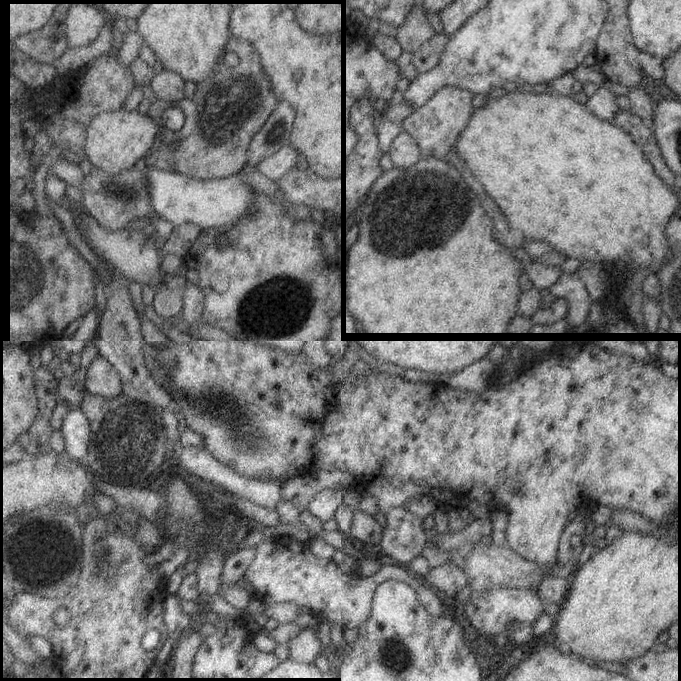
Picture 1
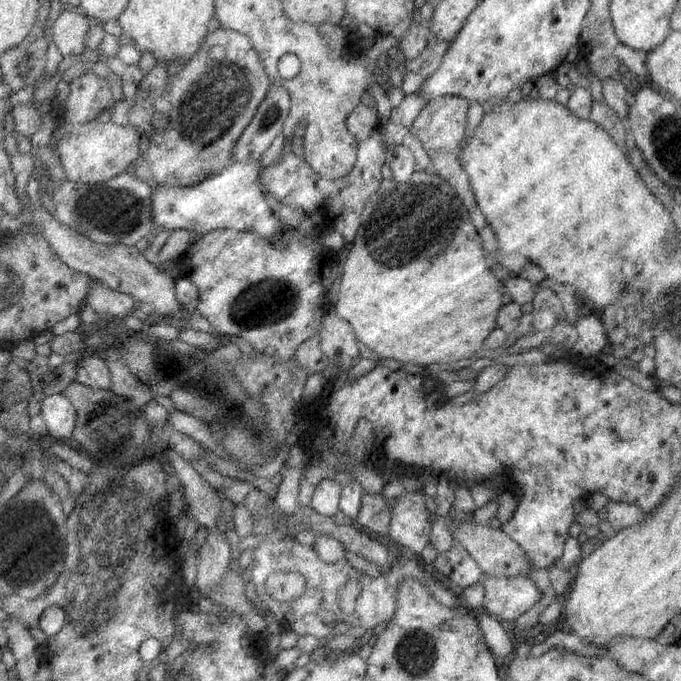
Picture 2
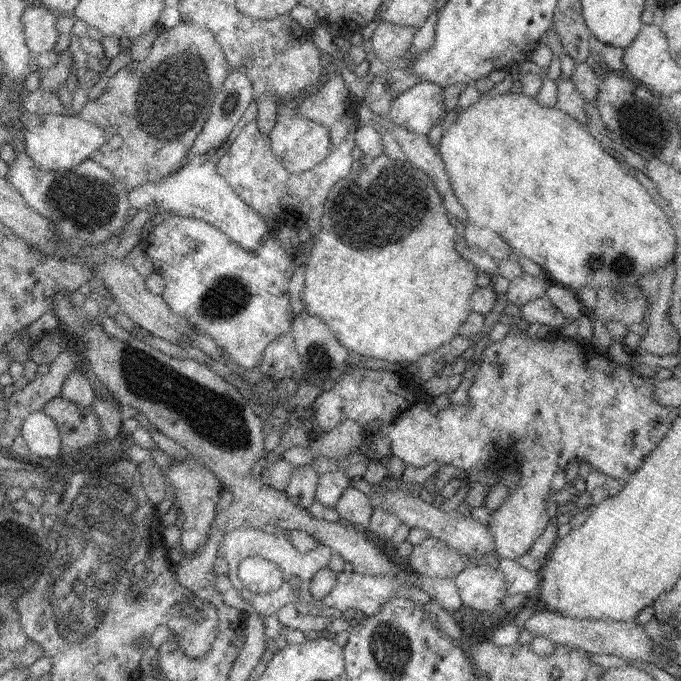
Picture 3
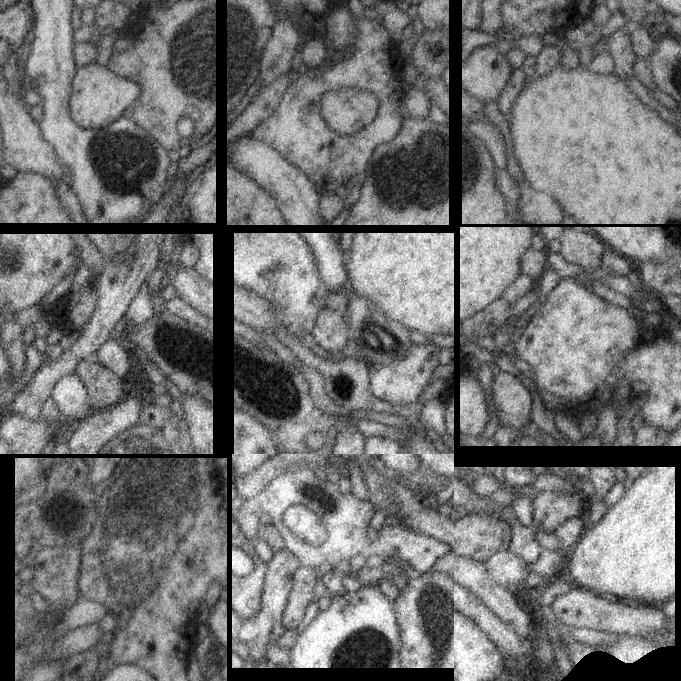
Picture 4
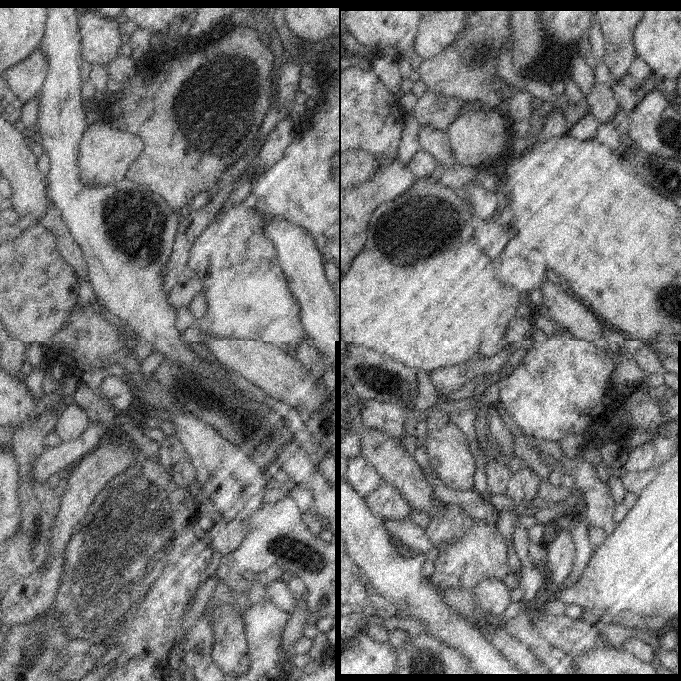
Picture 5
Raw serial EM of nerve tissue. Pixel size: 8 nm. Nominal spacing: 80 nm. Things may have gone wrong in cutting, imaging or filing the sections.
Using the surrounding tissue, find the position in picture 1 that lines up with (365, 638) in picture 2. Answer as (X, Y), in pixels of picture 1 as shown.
(343, 637)

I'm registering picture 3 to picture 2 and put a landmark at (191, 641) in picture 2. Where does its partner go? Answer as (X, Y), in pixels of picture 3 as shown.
(173, 633)

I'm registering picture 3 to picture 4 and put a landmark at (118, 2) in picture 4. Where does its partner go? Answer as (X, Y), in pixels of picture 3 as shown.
(77, 46)

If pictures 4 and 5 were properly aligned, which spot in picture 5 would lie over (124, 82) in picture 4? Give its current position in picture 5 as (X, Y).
(132, 138)

